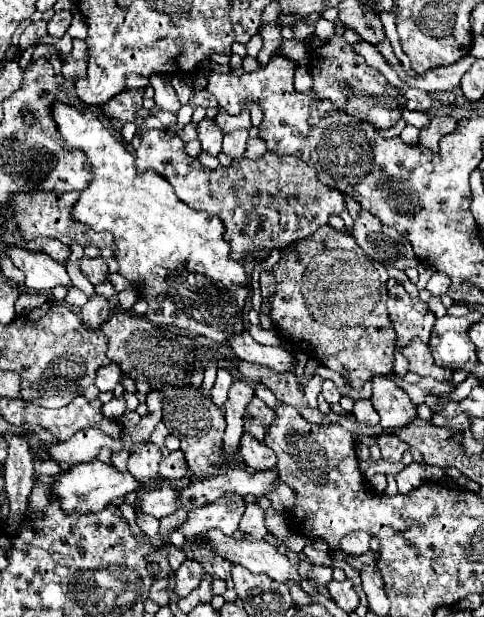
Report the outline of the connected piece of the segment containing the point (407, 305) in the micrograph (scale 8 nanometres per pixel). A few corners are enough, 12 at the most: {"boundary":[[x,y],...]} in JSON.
{"boundary":[[403,285],[389,289],[387,313],[397,333],[393,373],[403,377],[409,361],[401,349],[429,339],[435,315],[413,301]]}

